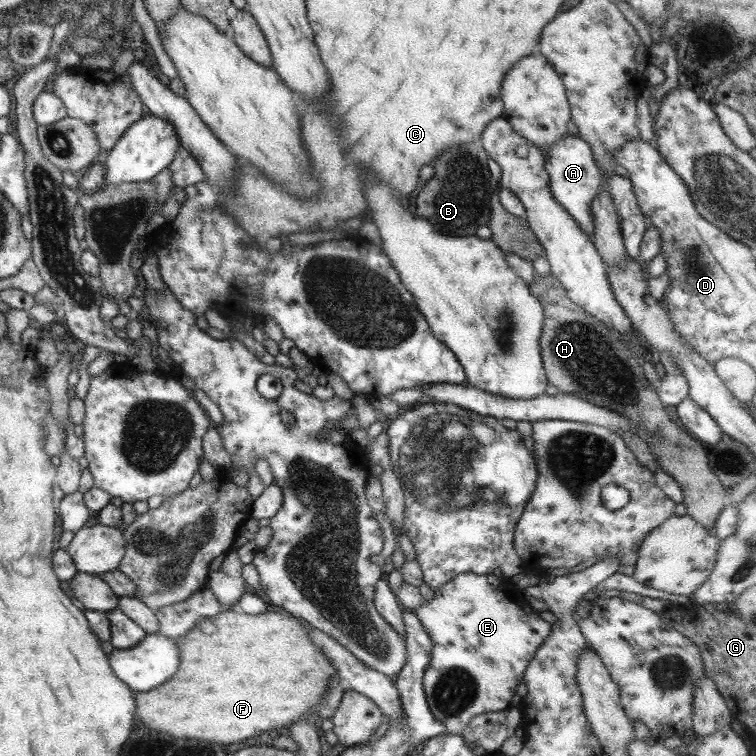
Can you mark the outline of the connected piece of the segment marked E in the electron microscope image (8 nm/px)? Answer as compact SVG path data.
M460 573L435 588L431 600L423 600L423 604L411 610L432 642L429 666L422 677L426 703L433 718L444 726L447 734L461 735L469 720L478 714L510 708L509 700L515 693L515 686L522 682L527 664L551 630L551 625L541 620L538 612L525 608L523 600L513 600L513 590L506 578Z

